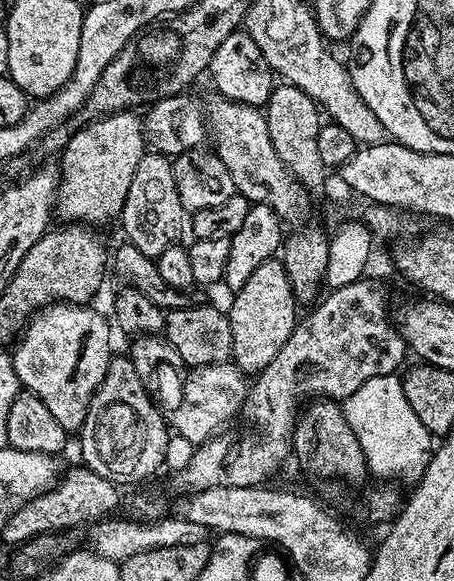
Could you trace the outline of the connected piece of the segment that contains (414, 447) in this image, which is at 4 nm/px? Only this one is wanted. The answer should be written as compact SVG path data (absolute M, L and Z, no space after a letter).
M397 373L372 376L372 380L360 384L352 396L341 399L340 405L363 449L367 471L375 474L378 480L407 478L410 484L414 484L430 463L432 435L408 404L402 383L403 379Z

